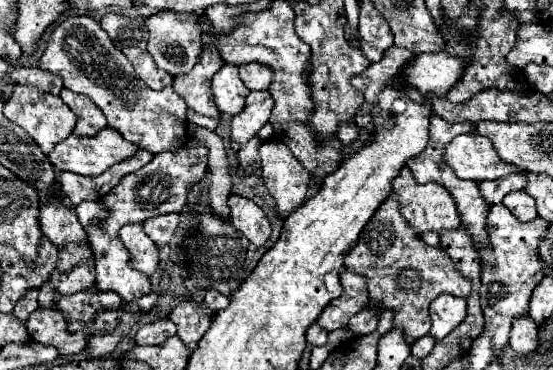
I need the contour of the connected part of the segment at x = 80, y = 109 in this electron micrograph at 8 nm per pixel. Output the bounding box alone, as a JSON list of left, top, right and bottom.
[61,89,107,137]

